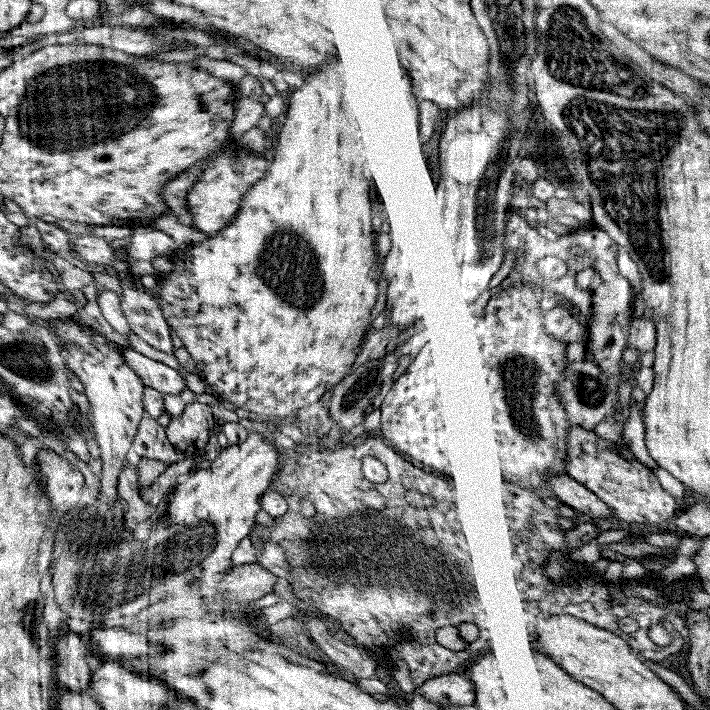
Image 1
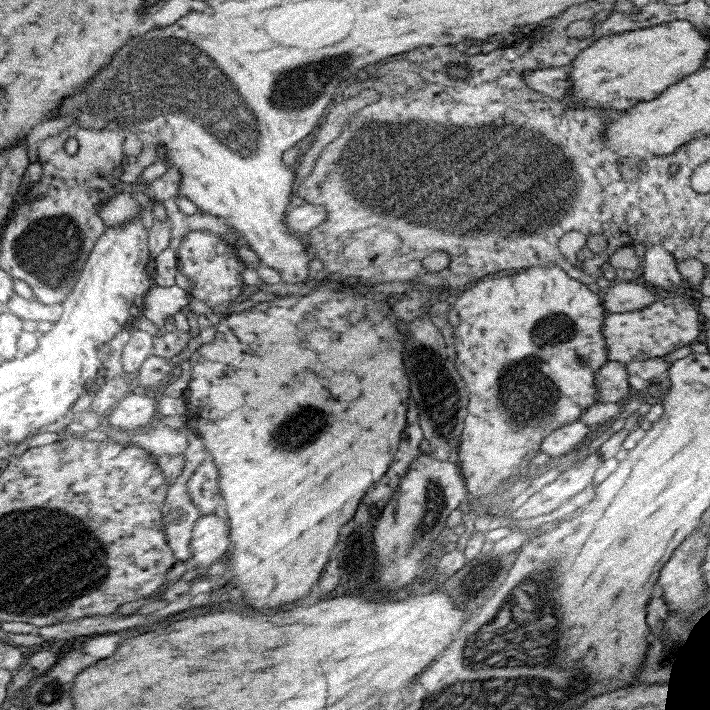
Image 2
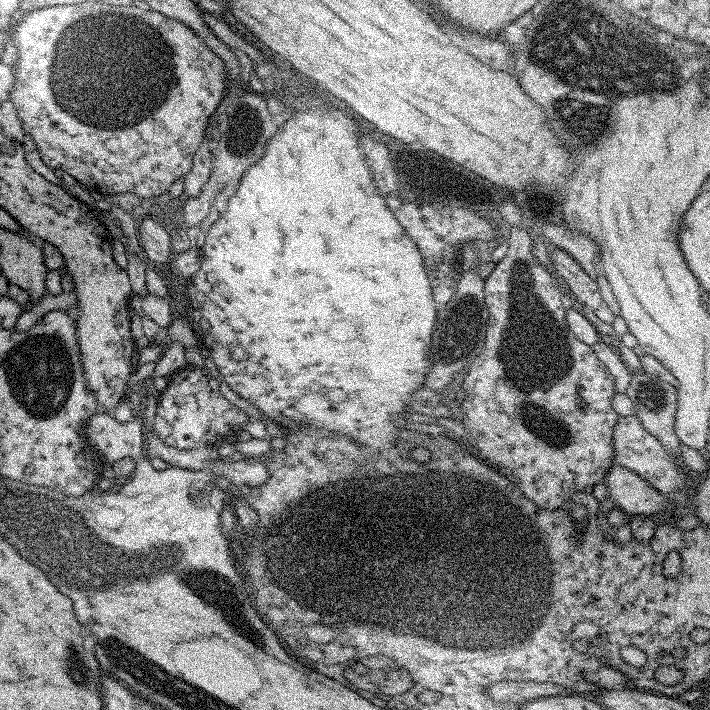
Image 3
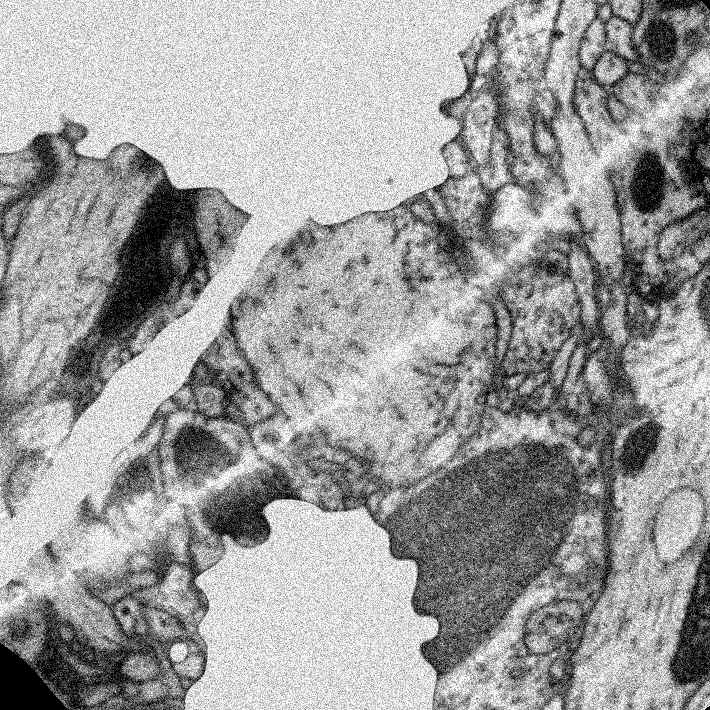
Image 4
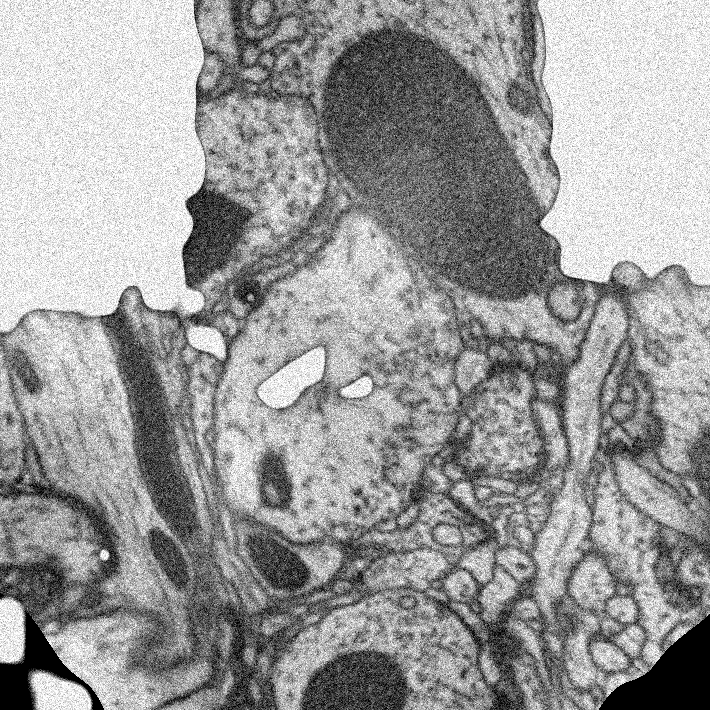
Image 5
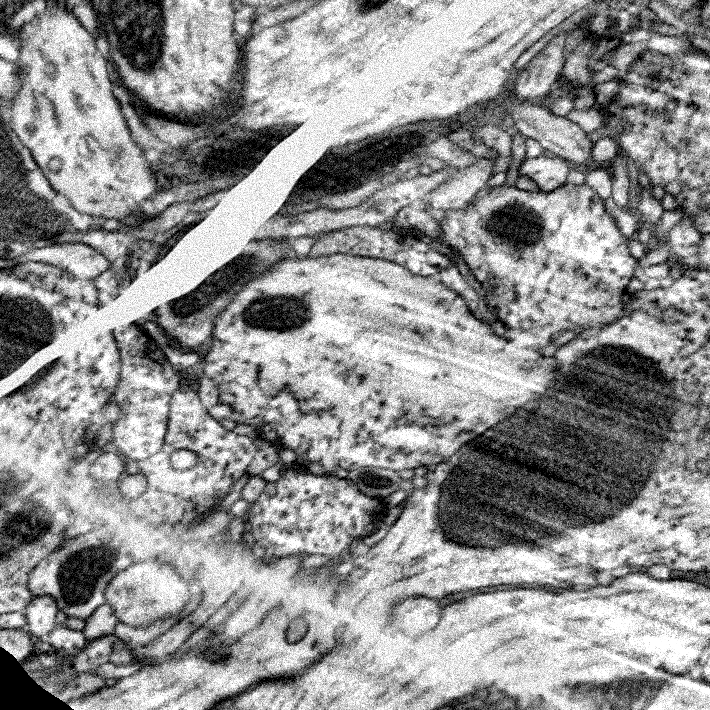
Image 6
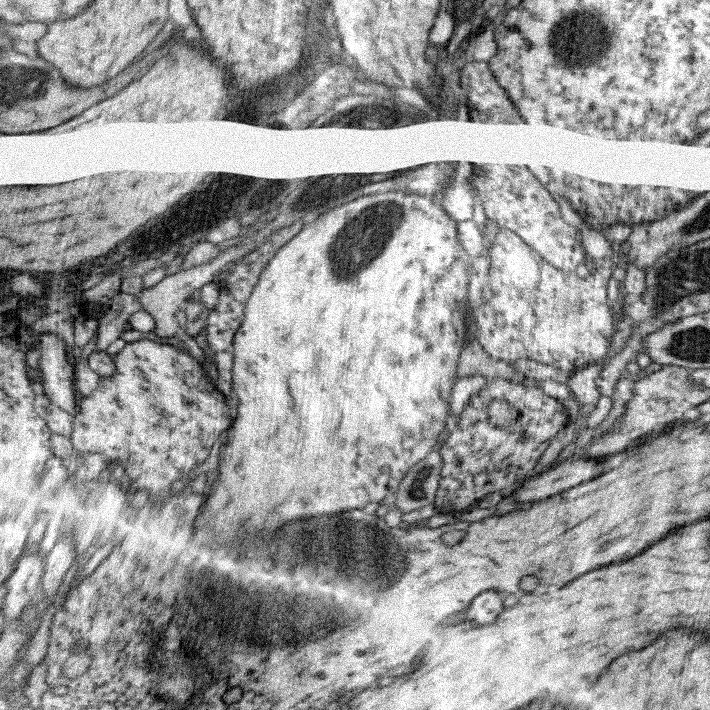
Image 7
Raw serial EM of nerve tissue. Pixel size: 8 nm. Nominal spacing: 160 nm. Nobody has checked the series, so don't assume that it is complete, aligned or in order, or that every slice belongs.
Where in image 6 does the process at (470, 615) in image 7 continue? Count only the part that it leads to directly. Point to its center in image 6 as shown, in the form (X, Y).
(417, 617)

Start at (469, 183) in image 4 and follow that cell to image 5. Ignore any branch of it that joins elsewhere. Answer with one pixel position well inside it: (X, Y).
(440, 509)

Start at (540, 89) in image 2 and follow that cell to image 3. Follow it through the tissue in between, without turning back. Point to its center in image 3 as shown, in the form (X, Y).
(520, 692)

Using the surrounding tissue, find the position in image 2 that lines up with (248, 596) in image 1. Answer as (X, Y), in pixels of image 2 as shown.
(314, 98)

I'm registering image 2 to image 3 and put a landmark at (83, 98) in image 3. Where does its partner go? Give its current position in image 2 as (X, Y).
(20, 532)

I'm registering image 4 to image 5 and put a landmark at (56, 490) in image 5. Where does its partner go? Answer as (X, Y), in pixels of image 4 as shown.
(25, 215)

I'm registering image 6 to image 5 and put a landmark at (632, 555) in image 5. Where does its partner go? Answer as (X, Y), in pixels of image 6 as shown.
(155, 632)

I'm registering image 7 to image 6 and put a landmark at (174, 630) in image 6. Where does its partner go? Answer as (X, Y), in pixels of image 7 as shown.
(682, 423)

